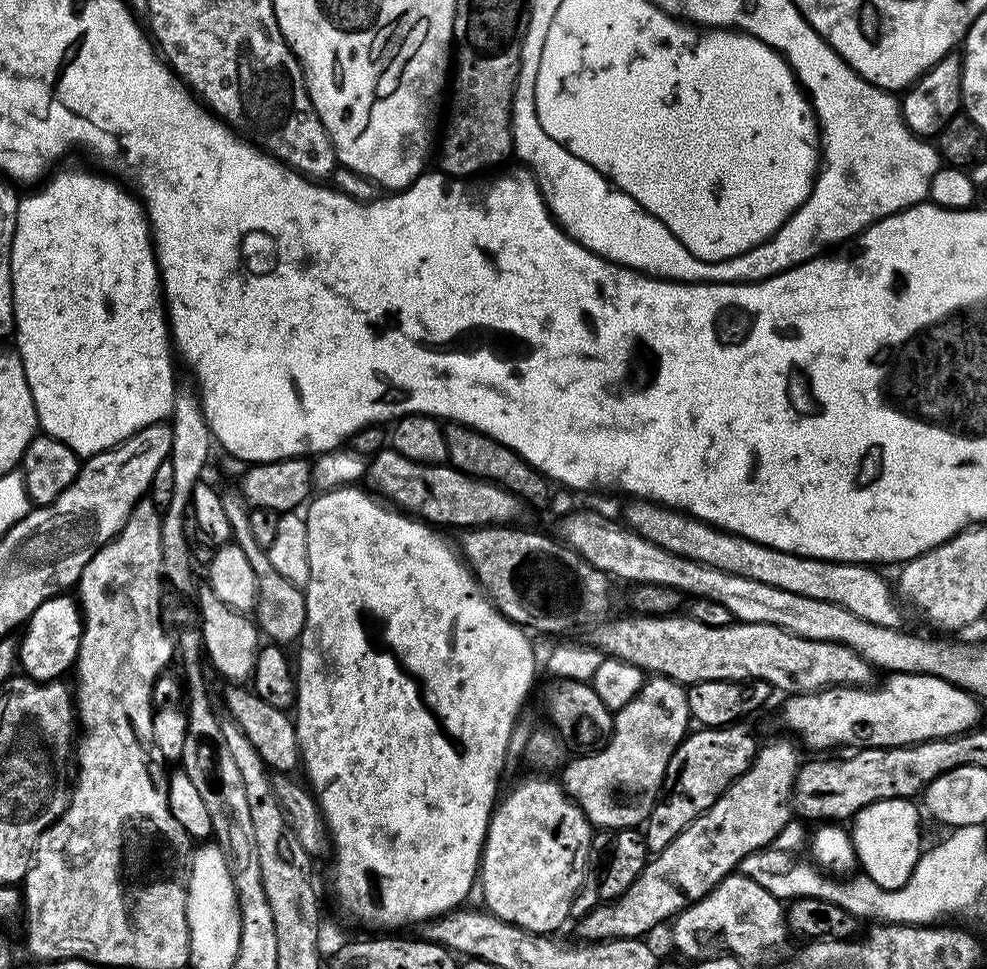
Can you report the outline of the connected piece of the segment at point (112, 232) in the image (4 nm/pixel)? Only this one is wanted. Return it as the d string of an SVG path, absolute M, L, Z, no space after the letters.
M96 171L97 173L59 172L52 174L57 176L49 175L39 185L41 188L37 192L32 192L29 196L21 195L16 205L16 229L12 235L11 254L12 318L17 348L15 351L24 368L24 377L30 394L34 398L36 419L43 435L53 436L77 456L87 458L99 452L105 452L108 448L114 448L117 444L123 444L146 426L167 421L173 415L173 408L178 399L176 372L172 369L174 341L166 315L166 301L162 295L162 281L156 262L154 241L150 235L150 225L145 209L139 199L123 183L99 171Z

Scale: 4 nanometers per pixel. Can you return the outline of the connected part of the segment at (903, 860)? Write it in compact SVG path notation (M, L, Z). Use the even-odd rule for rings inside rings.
M879 805L860 808L850 822L850 835L855 848L857 863L864 868L863 873L880 888L886 891L898 891L911 878L913 870L922 853L920 838L912 822L880 823Z

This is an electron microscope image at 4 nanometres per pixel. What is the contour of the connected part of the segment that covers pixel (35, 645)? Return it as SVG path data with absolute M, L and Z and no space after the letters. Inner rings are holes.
M52 596L40 601L27 617L28 629L24 641L18 644L18 664L24 667L29 677L37 682L52 682L64 671L75 665L79 654L79 642L83 636L84 621L82 608L75 599L68 596Z

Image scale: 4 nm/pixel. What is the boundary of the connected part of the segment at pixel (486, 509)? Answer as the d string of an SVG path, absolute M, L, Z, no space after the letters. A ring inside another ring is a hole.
M391 446L373 455L370 462L372 465L367 465L366 480L373 484L371 487L377 493L385 492L392 500L400 496L406 507L413 508L416 511L413 513L433 525L457 524L460 530L481 525L511 525L520 512L522 500L515 492L509 492L491 480L462 472L448 462L416 464Z

